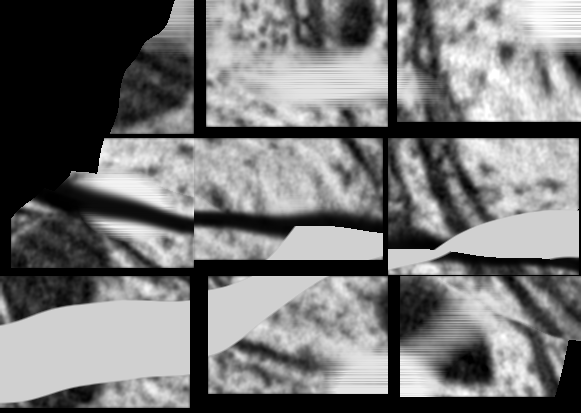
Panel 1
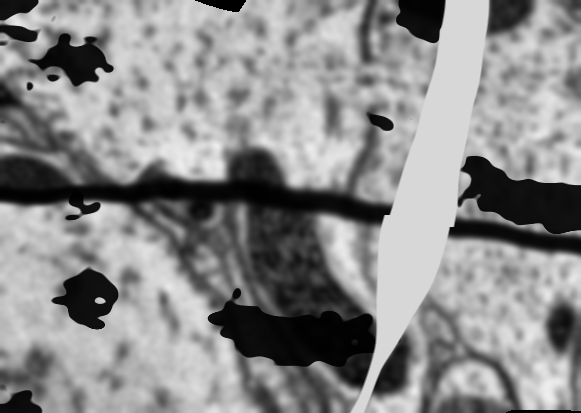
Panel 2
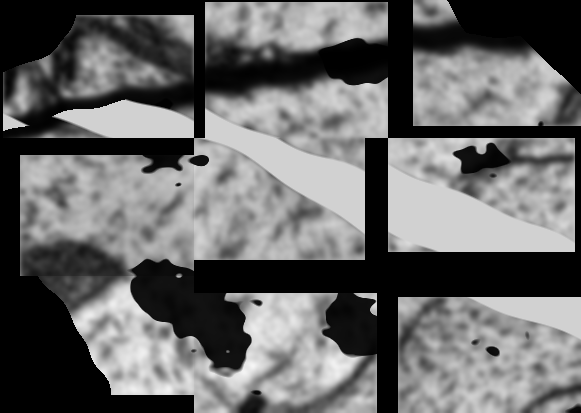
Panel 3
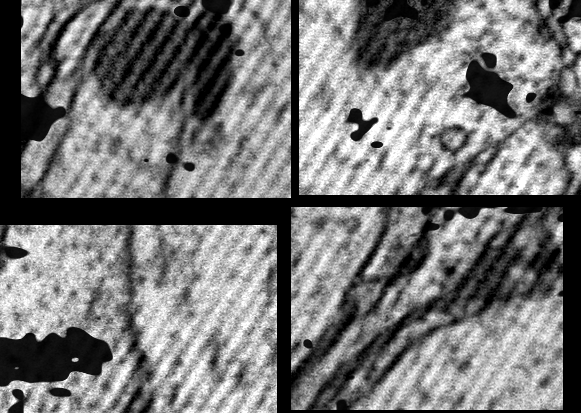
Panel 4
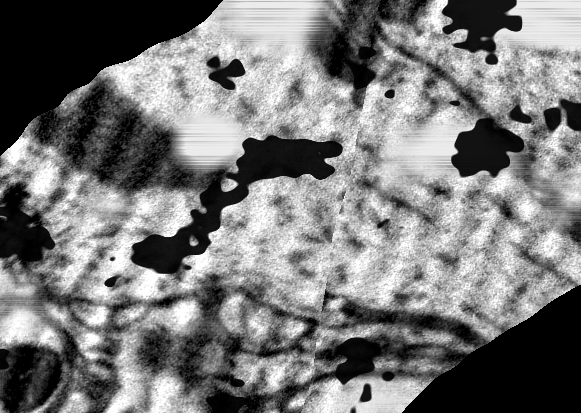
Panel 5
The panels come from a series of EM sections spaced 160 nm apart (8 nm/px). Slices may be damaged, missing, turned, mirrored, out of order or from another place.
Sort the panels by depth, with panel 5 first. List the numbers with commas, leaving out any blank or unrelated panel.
5, 4, 3, 1, 2

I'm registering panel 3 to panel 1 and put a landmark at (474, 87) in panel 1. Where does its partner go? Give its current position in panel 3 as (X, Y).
(266, 46)

